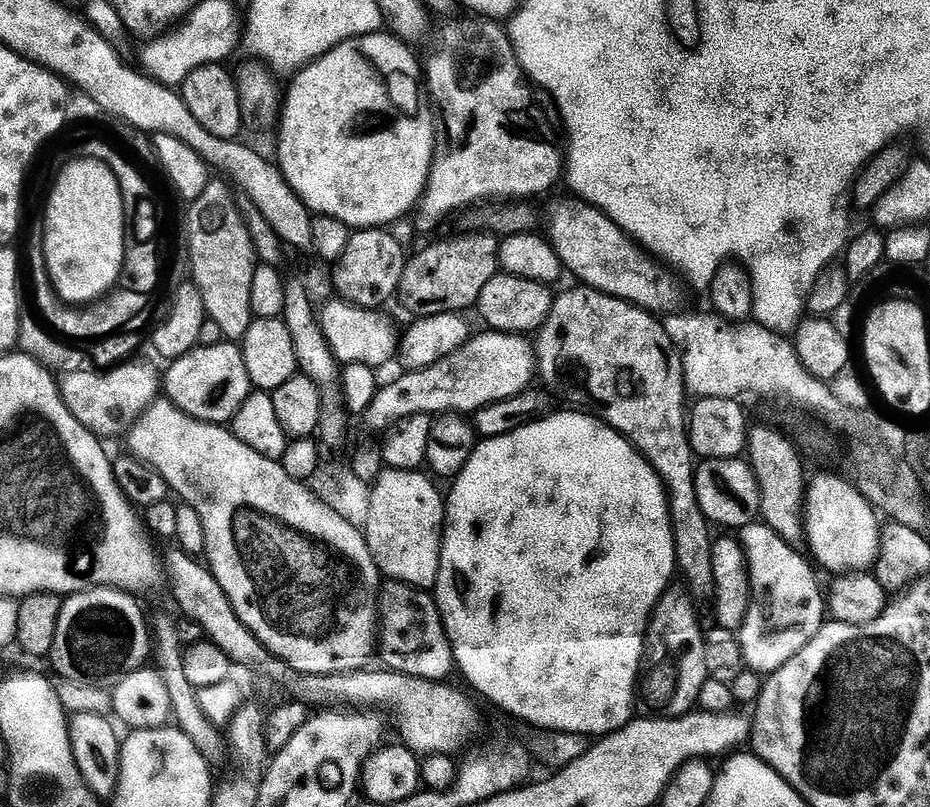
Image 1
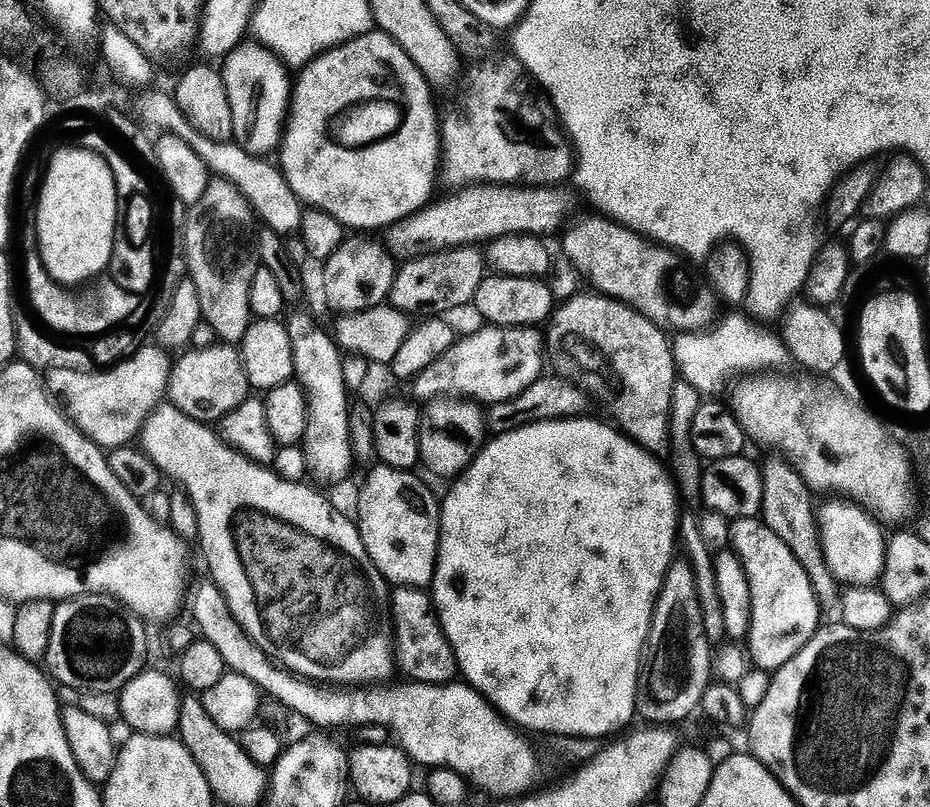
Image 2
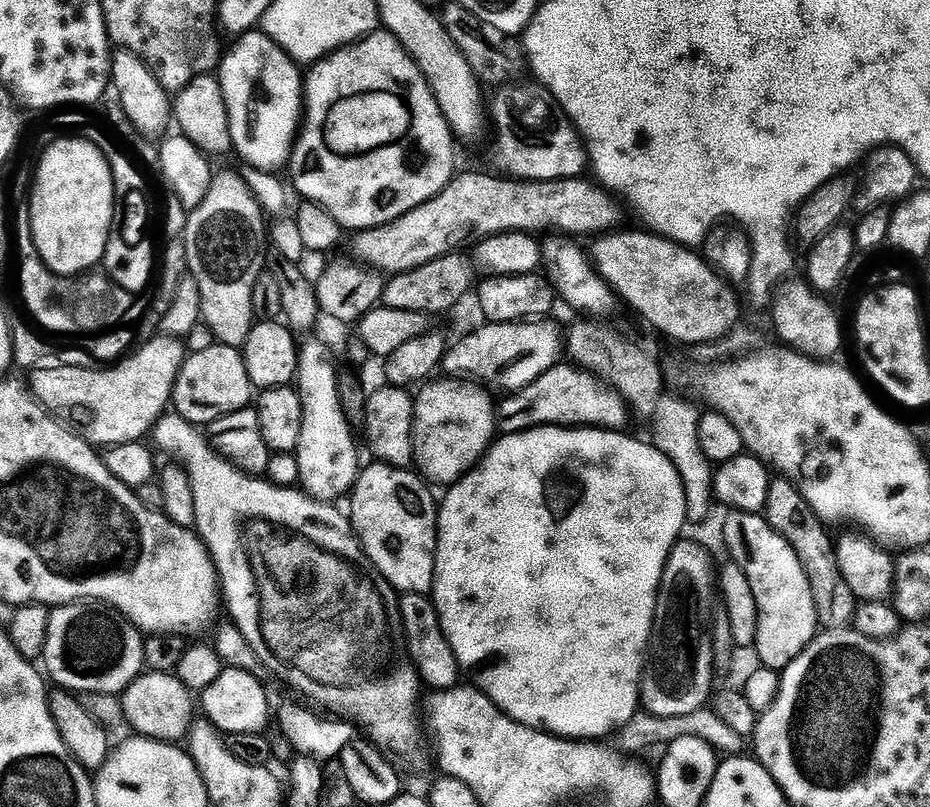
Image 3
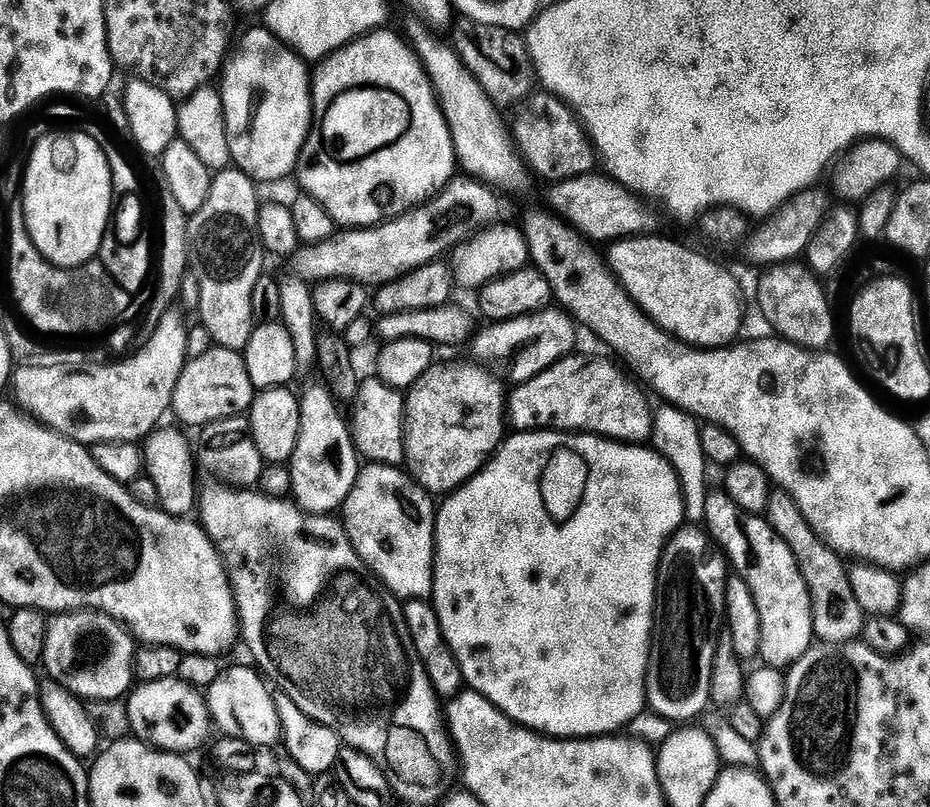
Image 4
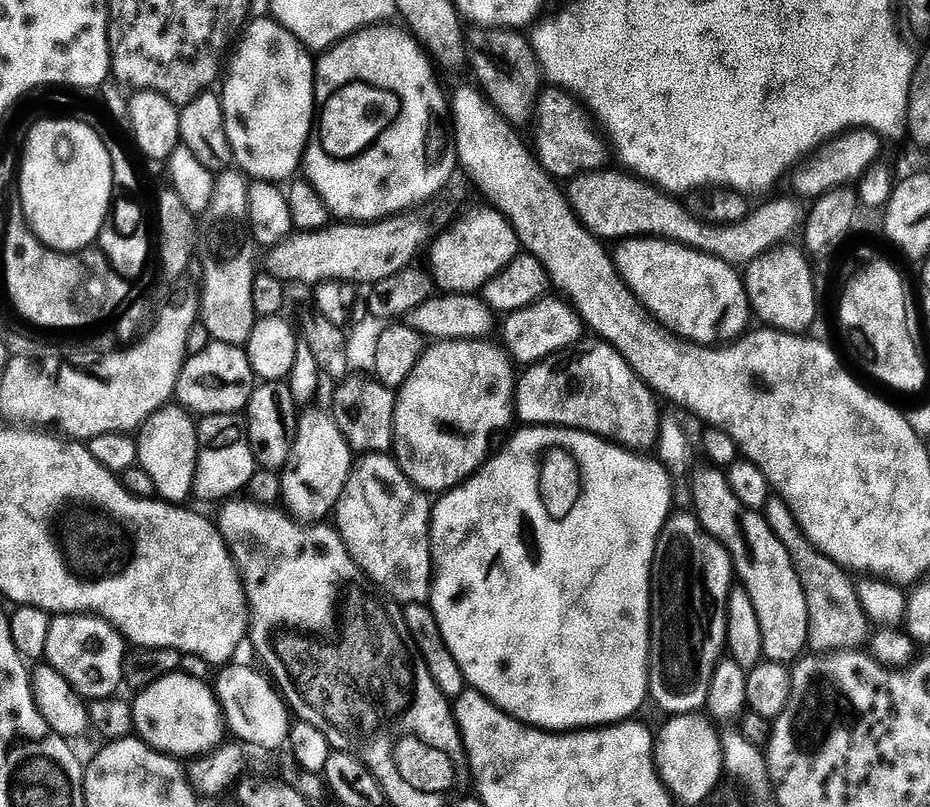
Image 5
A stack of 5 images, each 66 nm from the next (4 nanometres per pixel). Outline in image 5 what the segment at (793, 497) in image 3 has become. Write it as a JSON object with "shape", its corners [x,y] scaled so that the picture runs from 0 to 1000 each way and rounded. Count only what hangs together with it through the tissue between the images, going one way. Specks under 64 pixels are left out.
{"shape":[[[833,612],[827,613],[826,625],[819,631],[819,638],[828,657],[845,677],[845,686],[849,686],[854,706],[862,721],[862,731],[867,736],[869,752],[869,797],[877,808],[901,808],[920,805],[925,798],[934,792],[935,770],[927,756],[927,746],[920,735],[917,715],[904,701],[890,690],[887,684],[873,674],[862,652],[856,646],[849,627]]]}

